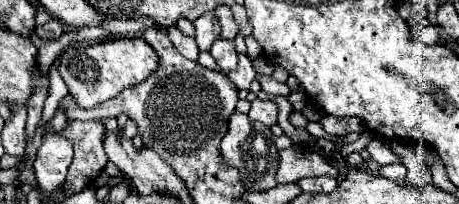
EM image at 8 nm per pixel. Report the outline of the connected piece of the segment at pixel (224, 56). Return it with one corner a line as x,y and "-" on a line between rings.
217,39
209,53
219,63
223,73
229,73
229,71
233,71
237,67
237,51
235,51
235,43
233,41

